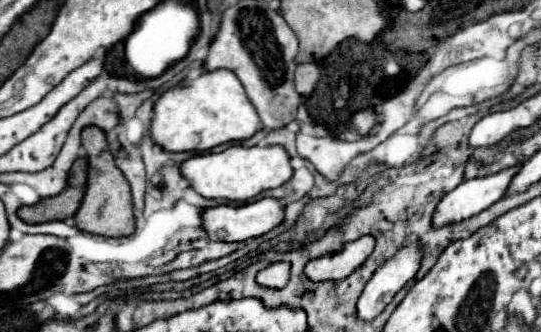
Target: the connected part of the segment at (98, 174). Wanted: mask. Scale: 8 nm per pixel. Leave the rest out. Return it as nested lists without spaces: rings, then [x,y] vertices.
[[[87,126],[81,132],[81,144],[89,152],[89,176],[87,176],[87,192],[85,198],[75,212],[75,226],[83,232],[99,234],[99,236],[129,236],[135,228],[133,220],[133,200],[131,200],[131,188],[123,172],[115,166],[115,160],[109,152],[109,144],[105,138],[105,132],[97,126]]]

